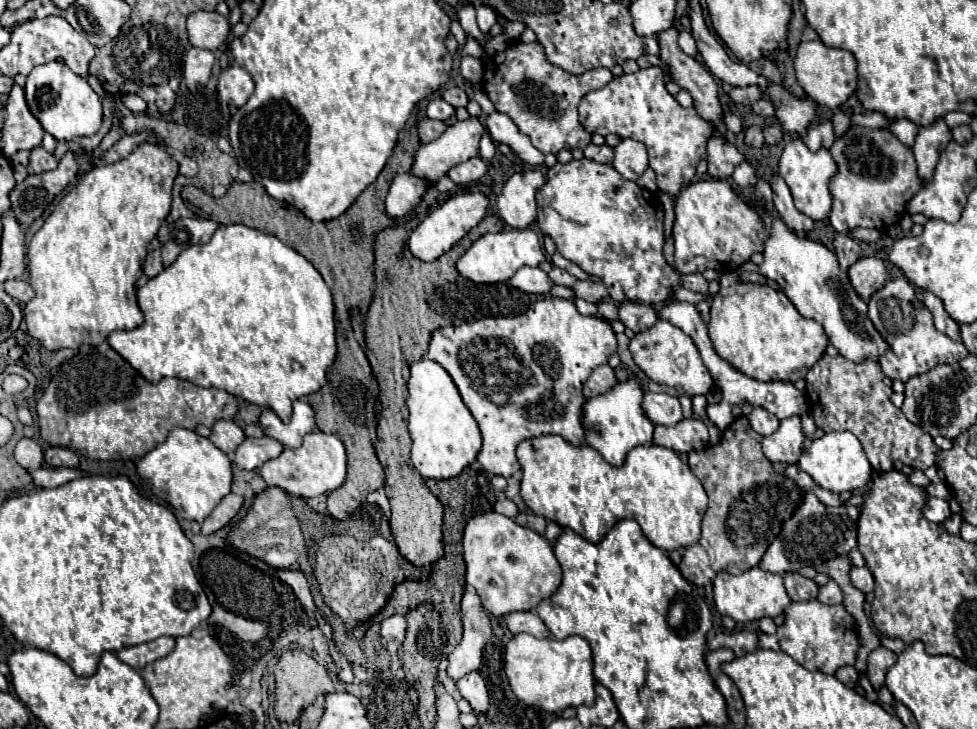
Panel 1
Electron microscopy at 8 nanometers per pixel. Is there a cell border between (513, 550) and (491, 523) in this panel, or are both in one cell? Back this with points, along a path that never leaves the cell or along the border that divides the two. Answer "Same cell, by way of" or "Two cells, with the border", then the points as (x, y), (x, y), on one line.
Same cell, by way of (507, 534)

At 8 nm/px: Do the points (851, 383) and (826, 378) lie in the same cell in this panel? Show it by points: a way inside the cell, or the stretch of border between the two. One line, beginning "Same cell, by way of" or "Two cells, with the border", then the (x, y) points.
Same cell, by way of (823, 387)

